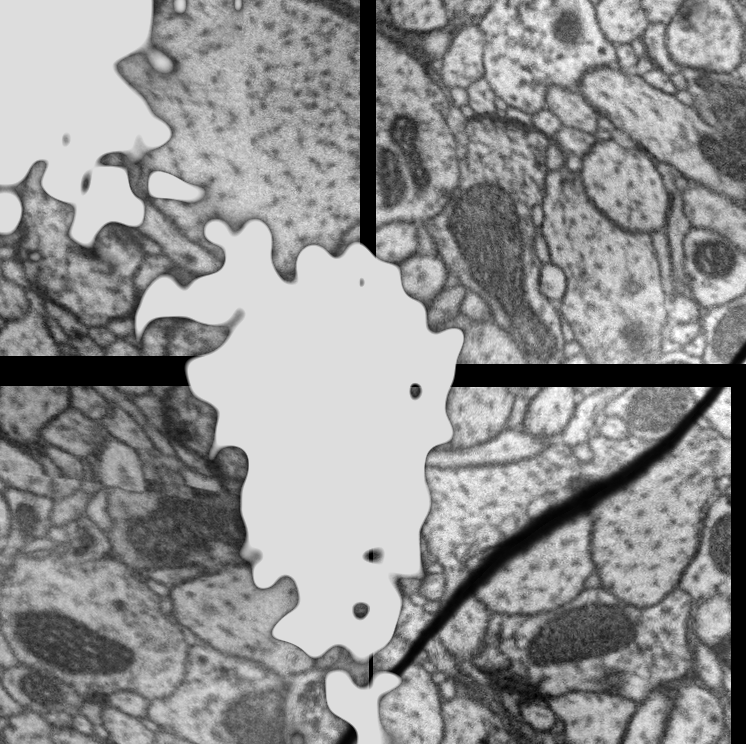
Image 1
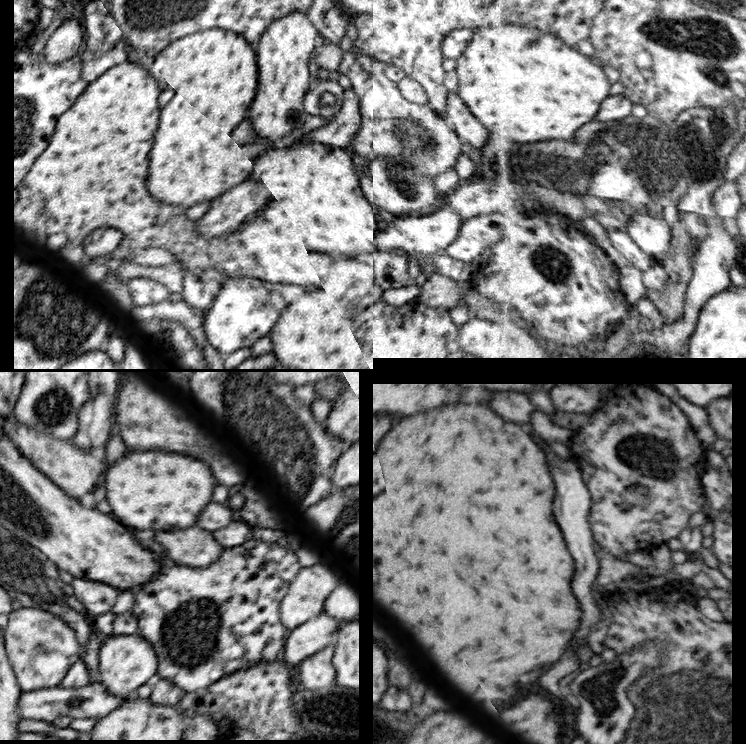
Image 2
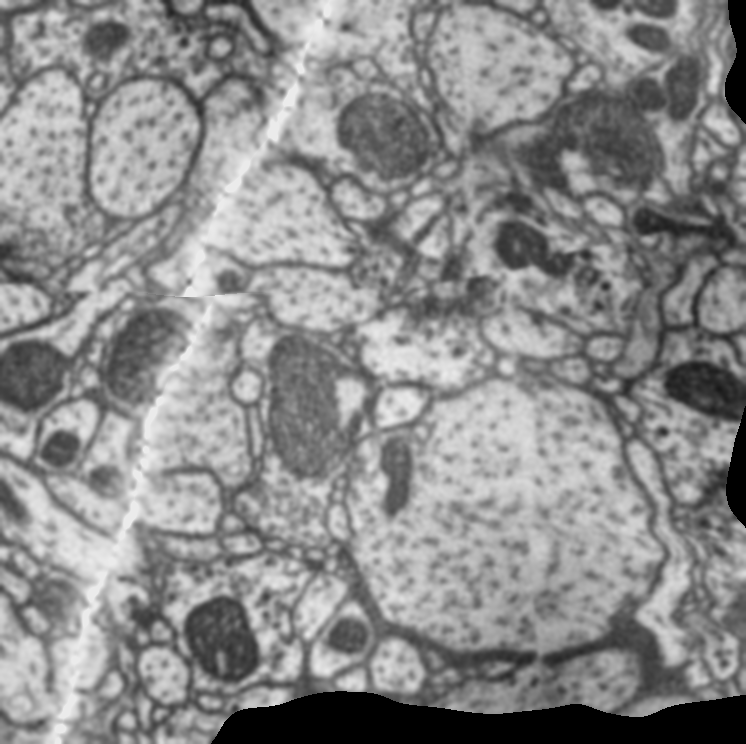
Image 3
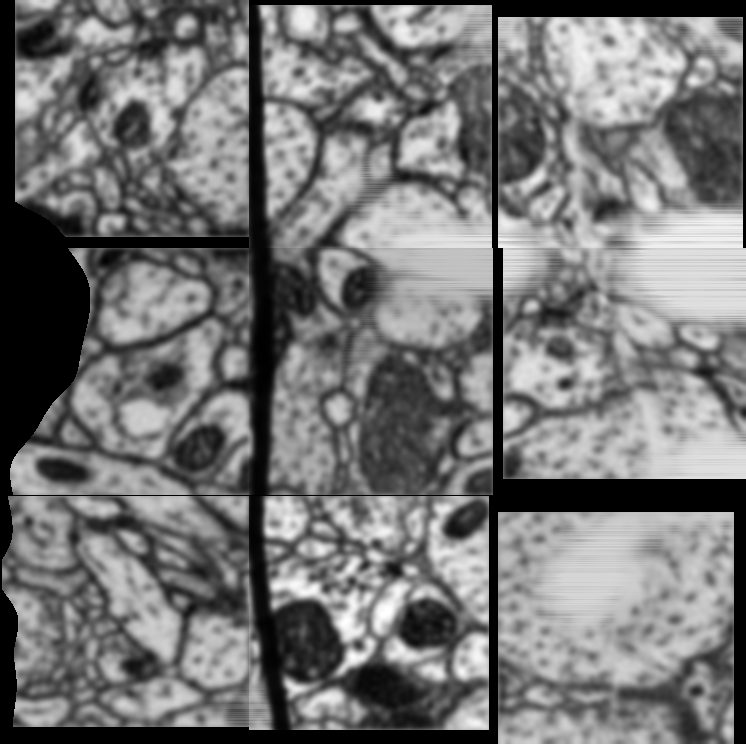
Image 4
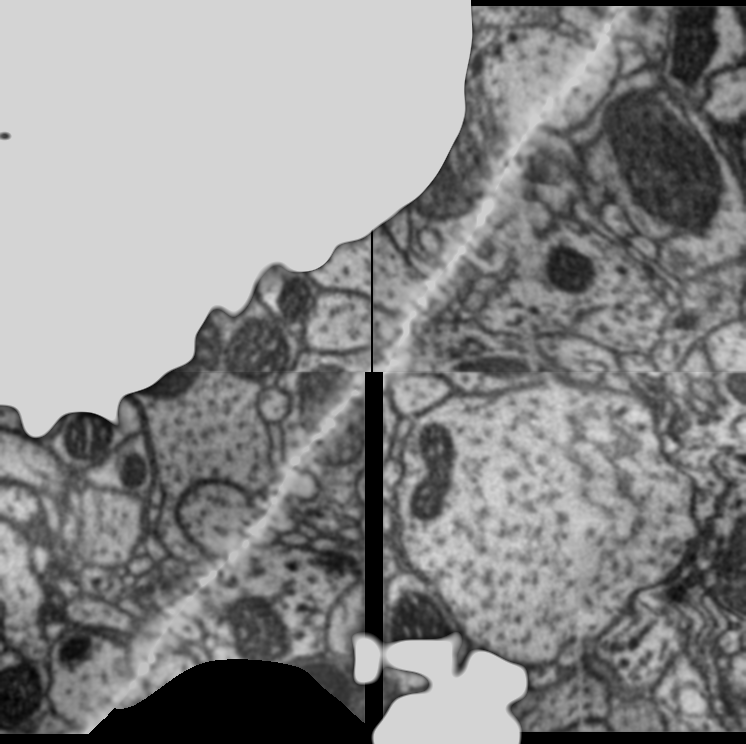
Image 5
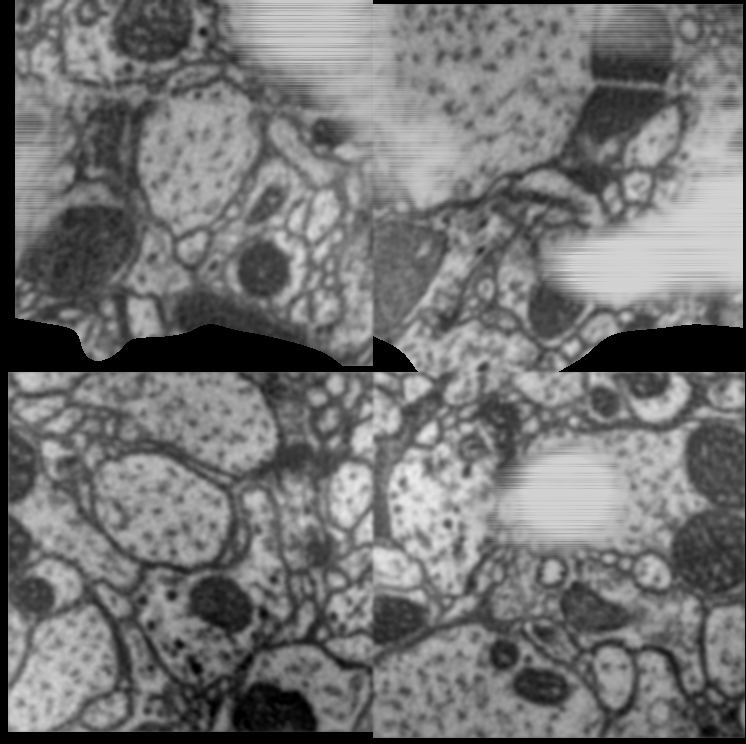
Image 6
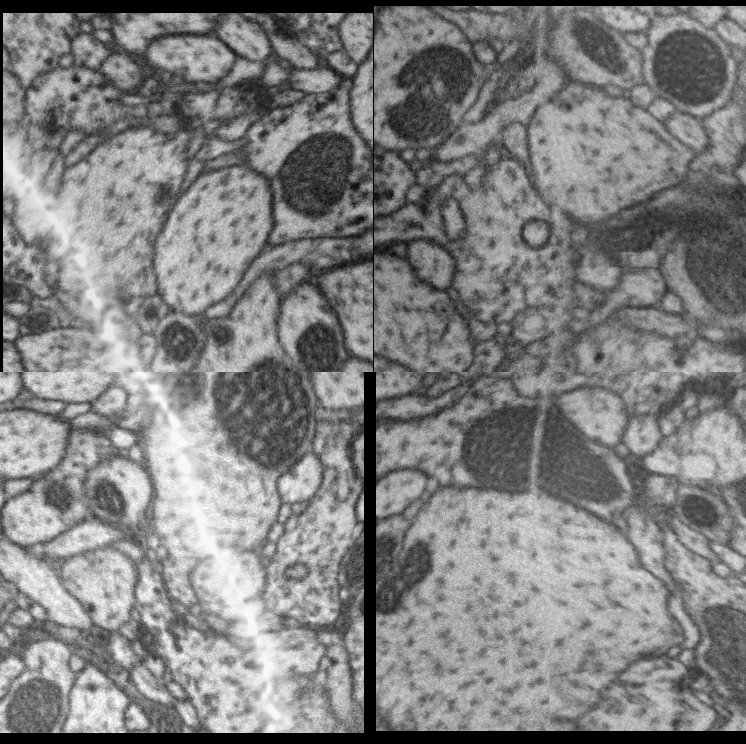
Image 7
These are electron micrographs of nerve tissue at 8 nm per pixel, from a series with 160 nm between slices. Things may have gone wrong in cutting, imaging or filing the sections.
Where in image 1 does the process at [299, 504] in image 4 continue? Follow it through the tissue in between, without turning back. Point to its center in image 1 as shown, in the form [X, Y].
[630, 189]

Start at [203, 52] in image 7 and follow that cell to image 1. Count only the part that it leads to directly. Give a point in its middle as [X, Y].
[595, 721]

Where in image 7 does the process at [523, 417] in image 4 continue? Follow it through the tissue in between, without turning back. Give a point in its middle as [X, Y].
[391, 495]

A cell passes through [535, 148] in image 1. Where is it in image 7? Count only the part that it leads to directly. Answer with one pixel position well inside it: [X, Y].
[322, 535]

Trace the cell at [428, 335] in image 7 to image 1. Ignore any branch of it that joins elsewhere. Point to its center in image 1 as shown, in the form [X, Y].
[650, 498]

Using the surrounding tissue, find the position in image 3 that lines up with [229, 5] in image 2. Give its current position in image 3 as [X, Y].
[164, 47]

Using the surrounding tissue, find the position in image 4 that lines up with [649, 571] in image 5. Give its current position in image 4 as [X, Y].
[707, 635]

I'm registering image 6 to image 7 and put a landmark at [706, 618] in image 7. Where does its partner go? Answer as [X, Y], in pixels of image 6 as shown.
[437, 226]

